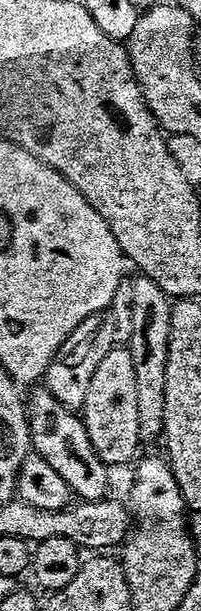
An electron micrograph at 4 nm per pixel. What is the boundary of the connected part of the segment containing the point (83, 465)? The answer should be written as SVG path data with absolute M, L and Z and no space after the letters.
M40 389L29 399L29 422L34 454L49 461L49 465L53 465L57 473L61 473L61 481L65 481L65 485L69 485L80 500L99 505L111 487L110 481L107 480L108 464L104 463L97 449L93 449L93 441L89 441L87 425L82 418L56 398L54 401L47 401L49 396L50 391Z

